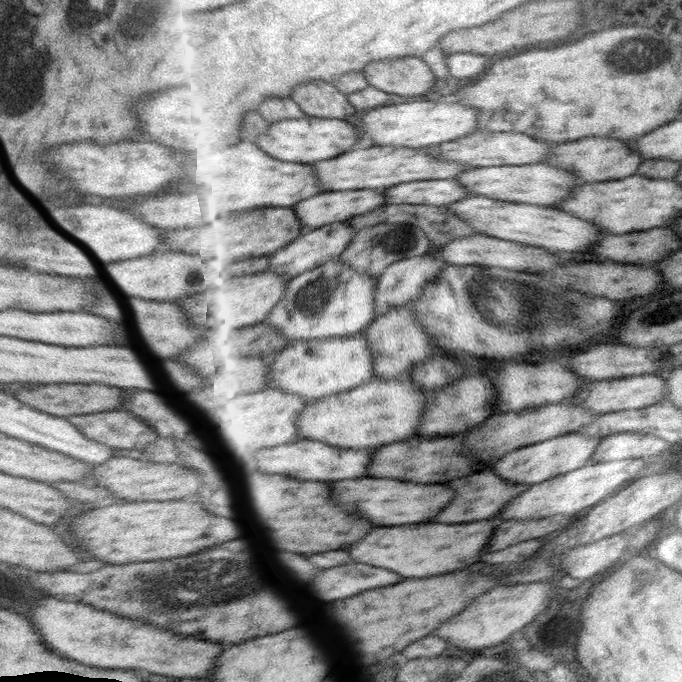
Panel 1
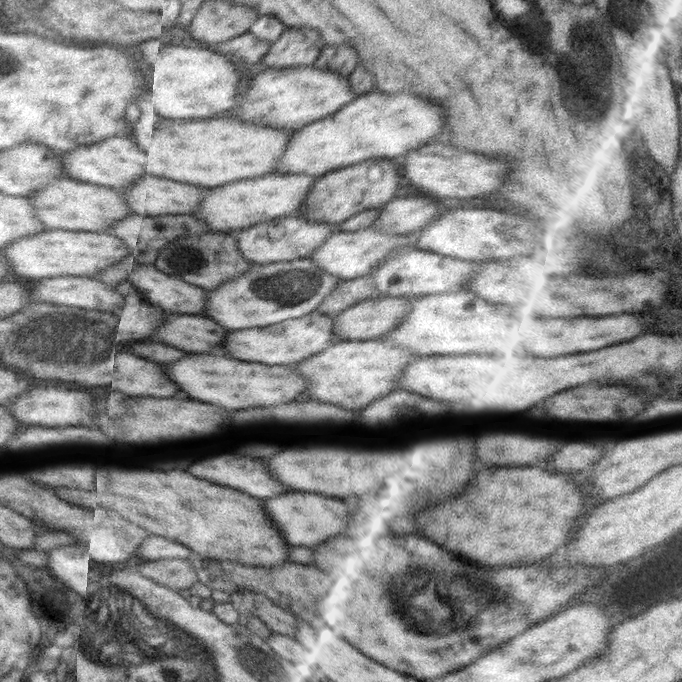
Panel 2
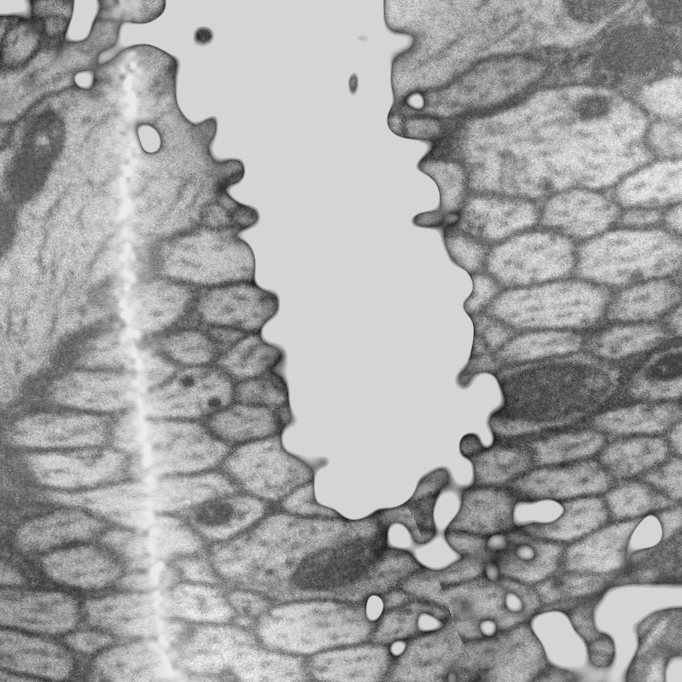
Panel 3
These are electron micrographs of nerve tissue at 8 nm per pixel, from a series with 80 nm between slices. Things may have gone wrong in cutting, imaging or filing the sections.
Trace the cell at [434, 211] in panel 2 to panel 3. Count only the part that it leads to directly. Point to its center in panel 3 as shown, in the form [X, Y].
[188, 348]

